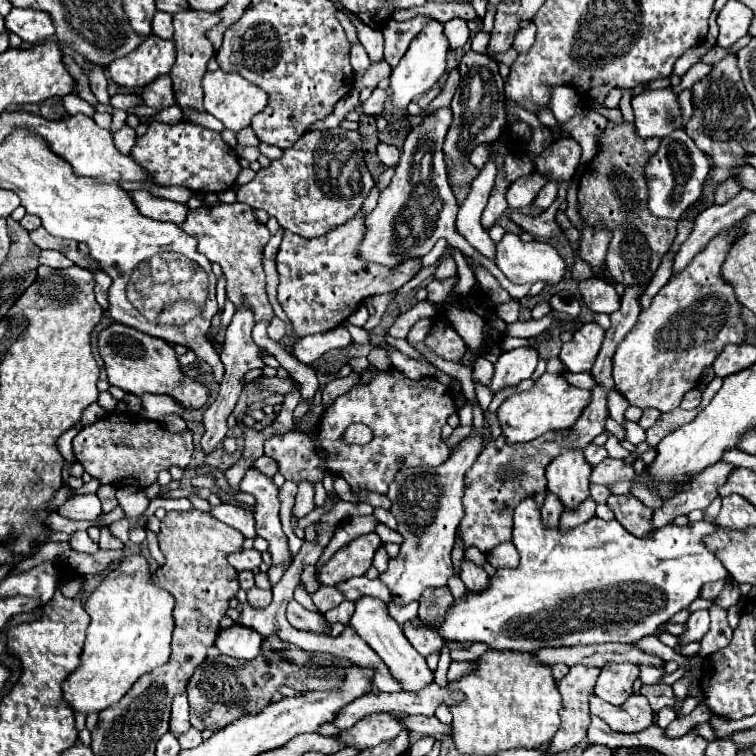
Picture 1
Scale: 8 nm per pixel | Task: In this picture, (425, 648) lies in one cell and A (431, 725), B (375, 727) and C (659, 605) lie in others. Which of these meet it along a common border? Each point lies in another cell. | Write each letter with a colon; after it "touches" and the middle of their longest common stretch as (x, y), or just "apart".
A: apart
B: apart
C: touches (439, 633)

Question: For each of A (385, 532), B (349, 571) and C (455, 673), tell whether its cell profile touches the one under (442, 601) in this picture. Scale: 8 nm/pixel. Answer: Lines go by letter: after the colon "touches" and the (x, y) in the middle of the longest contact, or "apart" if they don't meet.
A: apart
B: apart
C: apart

